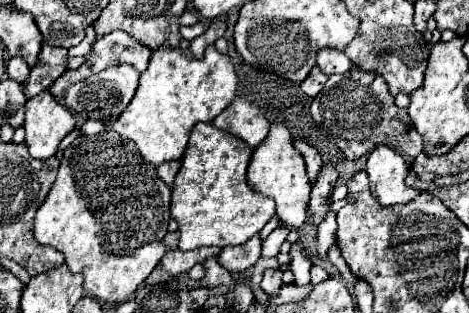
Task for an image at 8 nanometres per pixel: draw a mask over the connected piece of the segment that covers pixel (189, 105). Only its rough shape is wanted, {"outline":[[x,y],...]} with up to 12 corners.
{"outline":[[159,47],[109,125],[153,165],[235,97],[231,59]]}

